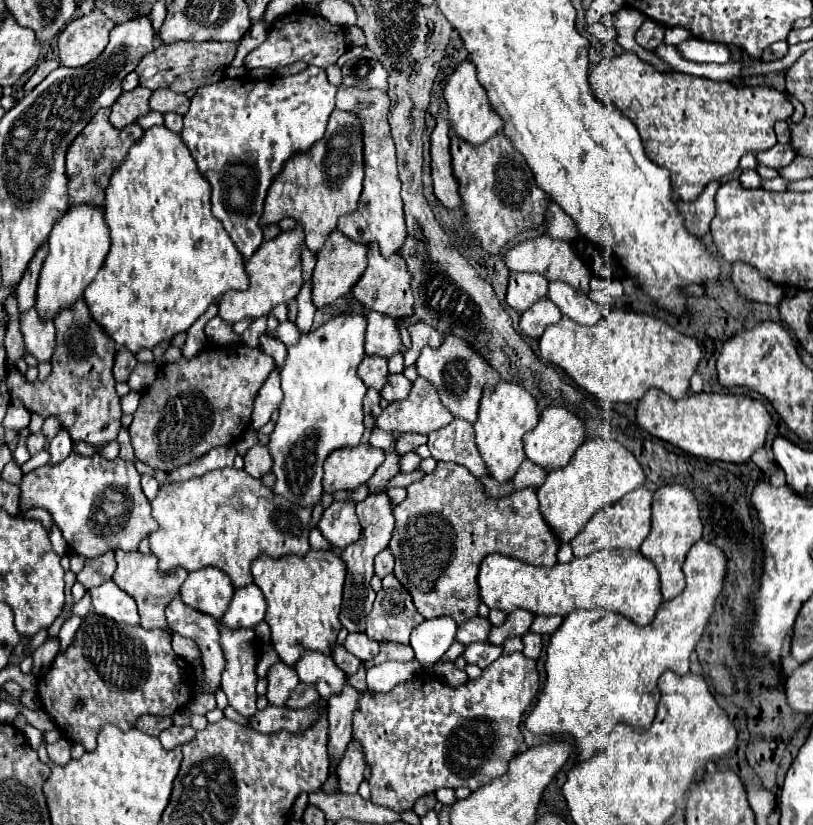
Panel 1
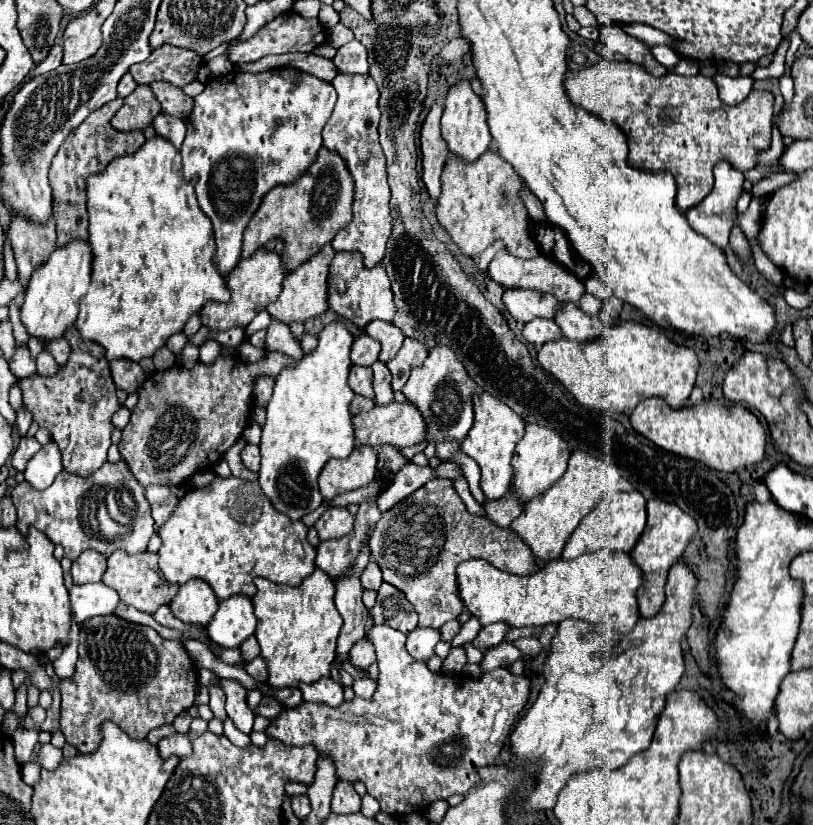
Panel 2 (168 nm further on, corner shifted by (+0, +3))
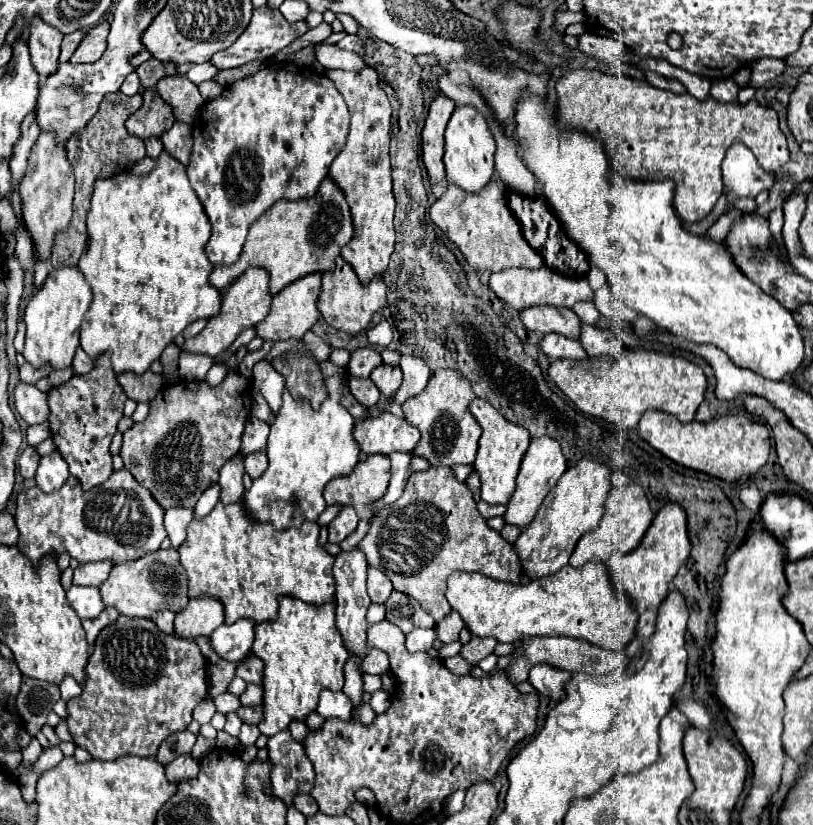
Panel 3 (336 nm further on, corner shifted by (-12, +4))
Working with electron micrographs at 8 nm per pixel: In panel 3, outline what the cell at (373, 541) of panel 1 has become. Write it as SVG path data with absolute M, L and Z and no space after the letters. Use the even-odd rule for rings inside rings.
M350 654L350 658L344 664L346 684L344 684L342 690L352 698L354 706L358 706L362 702L362 676L360 676L360 670L358 670L358 662L360 662L360 658L356 654Z

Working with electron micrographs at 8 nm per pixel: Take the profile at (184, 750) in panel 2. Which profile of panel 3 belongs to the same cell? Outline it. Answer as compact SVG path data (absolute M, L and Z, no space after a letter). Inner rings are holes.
M192 754L176 756L170 764L166 764L168 780L176 780L176 782L190 780L192 776L198 774L198 770L200 770L200 762Z

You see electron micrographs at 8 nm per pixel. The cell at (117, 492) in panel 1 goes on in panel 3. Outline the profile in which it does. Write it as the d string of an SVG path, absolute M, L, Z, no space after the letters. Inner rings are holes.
M126 468L112 472L104 484L88 492L84 492L80 482L70 476L66 484L52 494L34 486L22 490L16 500L16 524L20 530L18 548L32 564L38 564L48 552L68 552L78 562L110 560L112 564L120 564L124 560L136 560L160 548L166 538L162 520L164 510L160 504ZM122 528L126 532L122 532Z

